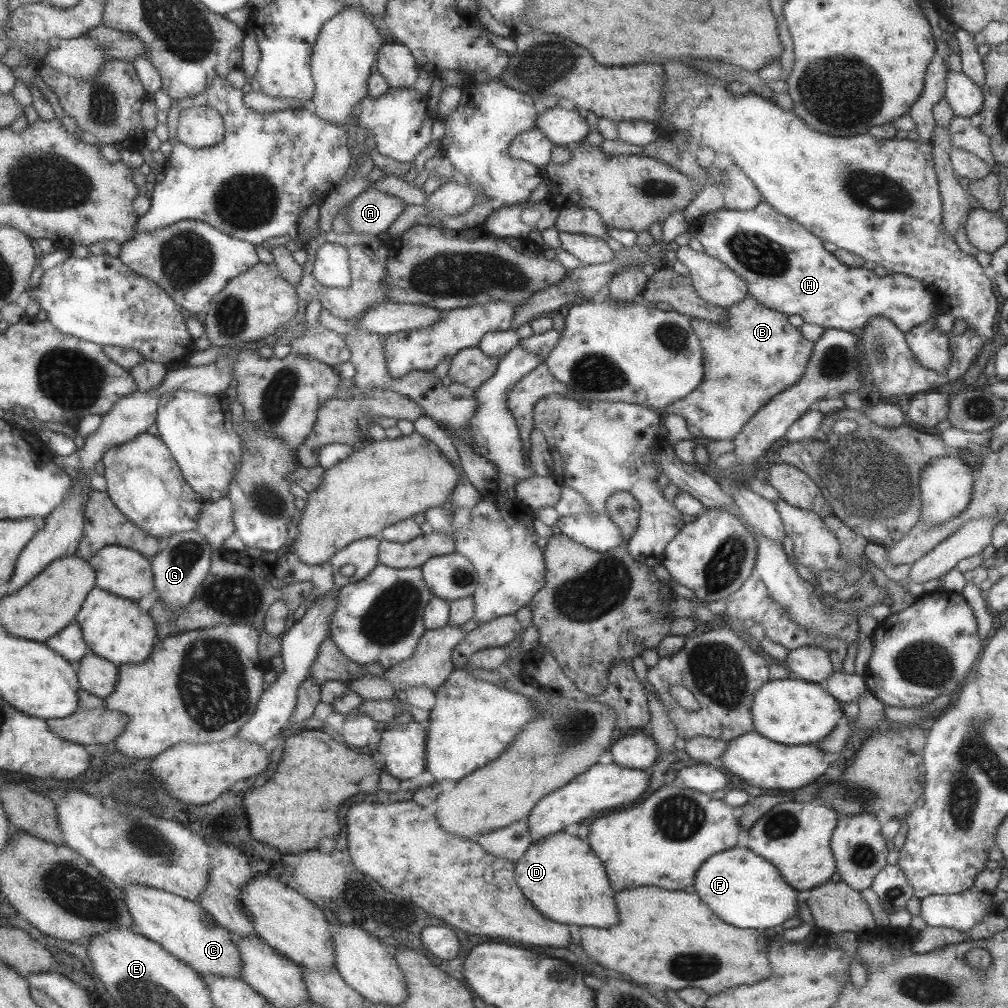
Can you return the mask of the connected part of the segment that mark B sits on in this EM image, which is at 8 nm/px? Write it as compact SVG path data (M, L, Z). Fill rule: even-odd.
M749 294L725 309L727 309L725 324L690 317L690 325L703 351L703 381L695 391L679 400L673 400L671 404L666 404L662 411L662 414L681 416L686 422L688 432L697 442L709 439L726 441L733 439L751 416L769 402L772 396L798 384L813 348L813 341L803 338L799 327L792 326L787 321L786 314L764 307Z

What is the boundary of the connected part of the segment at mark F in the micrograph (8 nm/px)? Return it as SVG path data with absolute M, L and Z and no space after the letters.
M736 846L723 852L716 852L706 858L703 865L695 872L692 886L695 888L695 893L699 895L699 899L713 911L715 916L719 916L719 920L735 928L773 929L774 926L781 925L784 920L797 914L795 912L797 896L804 896L791 888L769 862L761 860L754 852L749 852L747 847Z

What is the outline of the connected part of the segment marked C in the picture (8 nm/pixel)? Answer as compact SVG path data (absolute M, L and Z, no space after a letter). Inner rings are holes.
M129 883L121 892L133 918L134 929L141 936L156 942L163 950L199 974L242 978L241 956L237 952L235 938L195 901L139 883Z

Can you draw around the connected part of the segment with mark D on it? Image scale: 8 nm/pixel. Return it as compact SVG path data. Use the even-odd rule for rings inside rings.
M564 831L534 840L514 864L514 877L523 895L547 918L559 924L579 927L607 928L617 924L613 902L614 890L607 880L599 858L589 850L587 842Z

